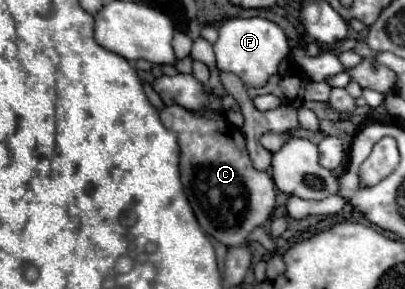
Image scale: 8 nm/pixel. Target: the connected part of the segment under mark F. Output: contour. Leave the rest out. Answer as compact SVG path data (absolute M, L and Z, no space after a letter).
M232 18L218 30L214 44L216 64L220 72L236 74L246 88L262 88L272 76L278 74L280 62L290 54L290 44L284 30L266 18Z

